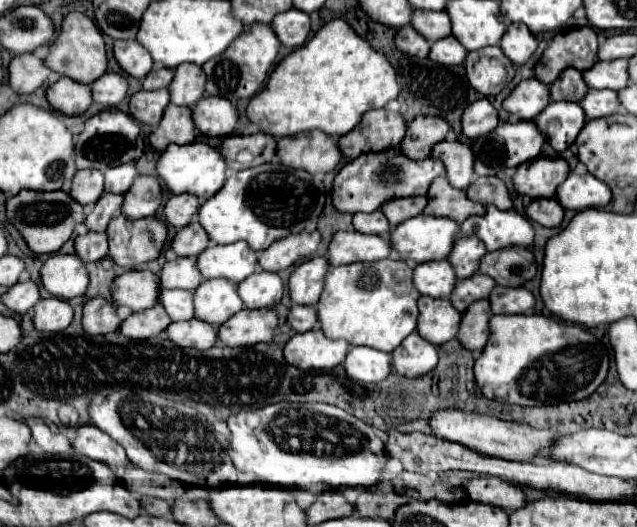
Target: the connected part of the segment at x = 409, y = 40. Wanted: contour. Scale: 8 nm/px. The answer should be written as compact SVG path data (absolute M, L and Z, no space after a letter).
M412 26L398 30L396 48L406 54L412 54L416 58L428 58L428 54L430 54L430 42L420 32L416 32Z

